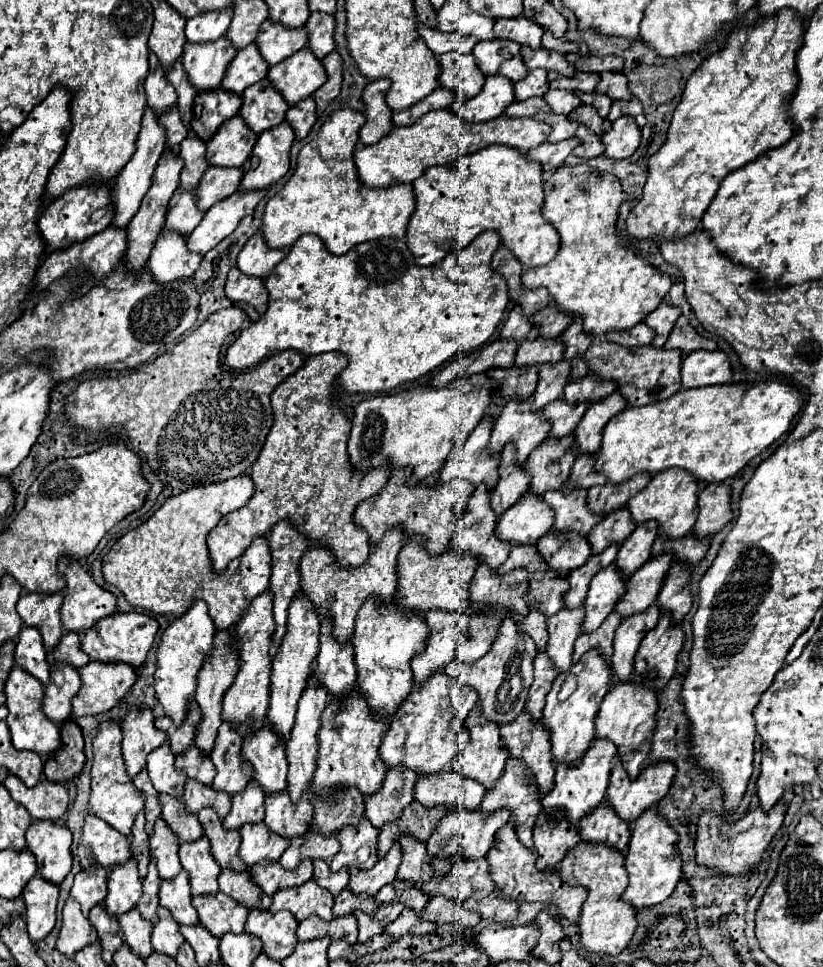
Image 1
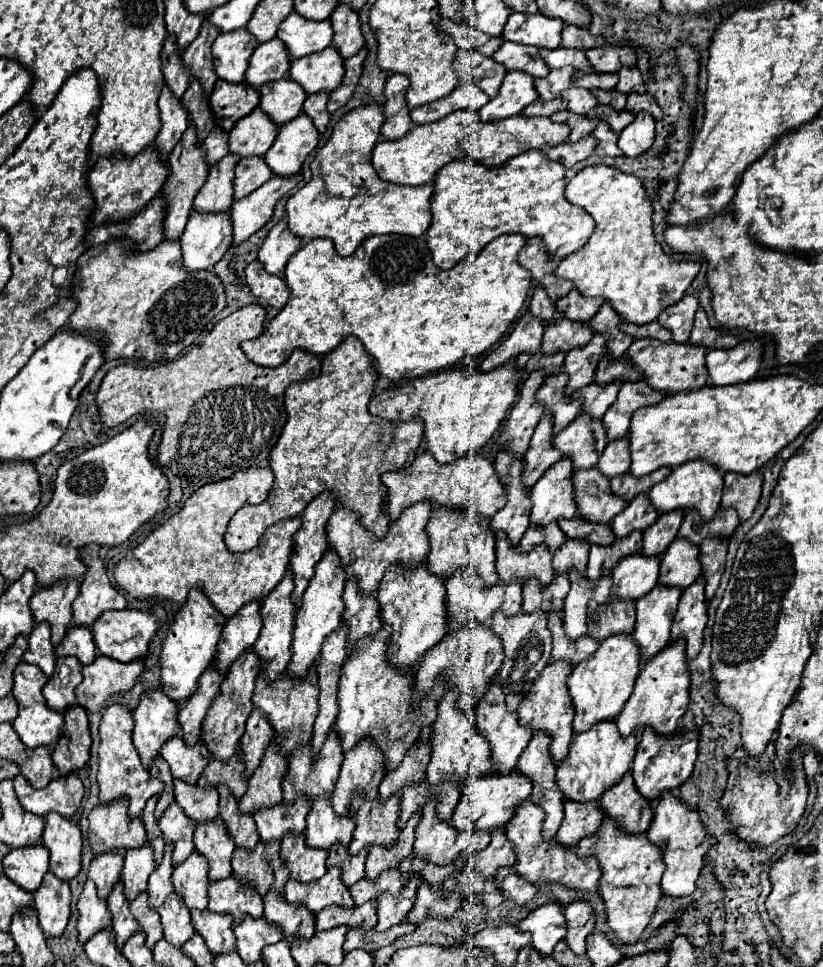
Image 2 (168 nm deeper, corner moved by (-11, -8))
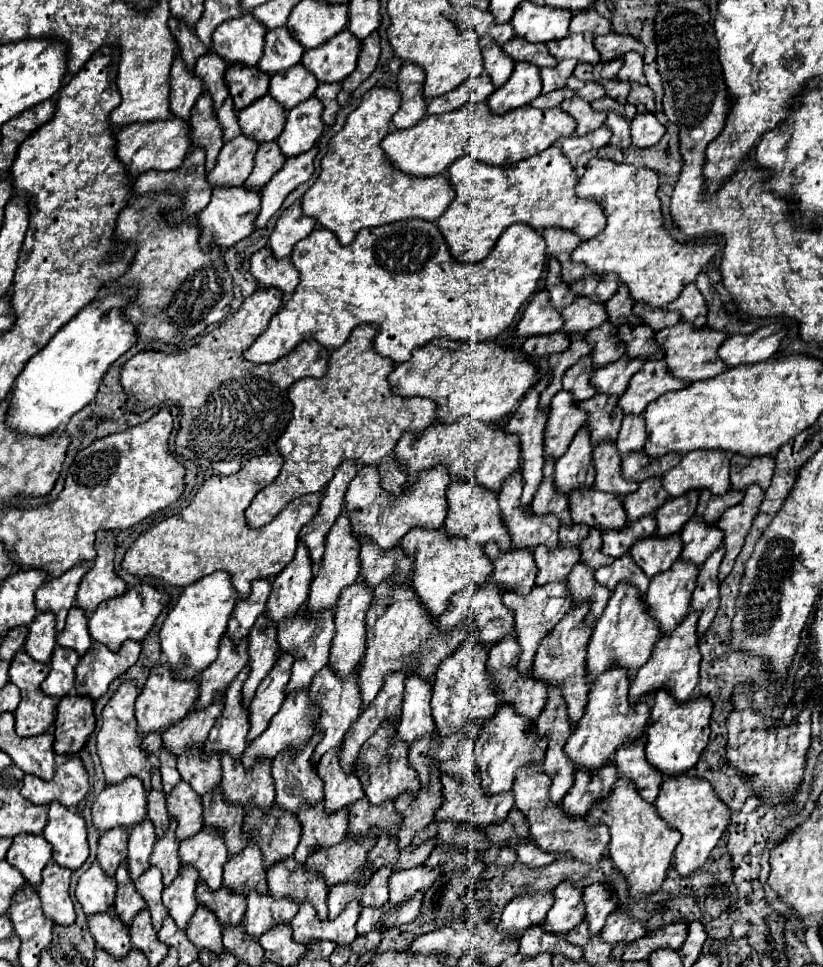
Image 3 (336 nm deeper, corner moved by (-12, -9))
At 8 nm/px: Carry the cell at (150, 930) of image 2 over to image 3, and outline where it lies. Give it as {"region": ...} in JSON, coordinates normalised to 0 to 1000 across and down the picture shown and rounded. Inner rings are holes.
{"region":[[[182,896],[165,912],[165,920],[175,927],[175,933],[177,933],[177,939],[182,941],[185,945],[185,956],[187,956],[187,962],[192,964],[194,958],[197,958],[197,951],[204,947],[204,941],[199,939],[197,935],[197,906],[194,906],[194,900],[190,896]]]}

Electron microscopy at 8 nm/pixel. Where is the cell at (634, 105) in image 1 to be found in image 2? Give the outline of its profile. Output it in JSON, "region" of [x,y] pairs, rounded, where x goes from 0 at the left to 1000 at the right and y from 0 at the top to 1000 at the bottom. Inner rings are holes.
{"region":[[[767,96],[767,98],[762,100],[762,115],[767,115],[769,119],[774,119],[774,117],[779,117],[779,115],[789,115],[789,117],[793,117],[793,121],[801,125],[801,121],[798,121],[798,107],[796,107],[796,102],[793,102],[789,96],[784,96],[784,98]]]}

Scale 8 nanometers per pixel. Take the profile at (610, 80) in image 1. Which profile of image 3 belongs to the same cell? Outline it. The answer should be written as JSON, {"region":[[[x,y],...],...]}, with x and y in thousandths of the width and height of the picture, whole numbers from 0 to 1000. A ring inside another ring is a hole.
{"region":[[[763,54],[758,58],[758,68],[751,74],[751,83],[785,87],[785,79],[780,74],[780,58],[775,54]]]}

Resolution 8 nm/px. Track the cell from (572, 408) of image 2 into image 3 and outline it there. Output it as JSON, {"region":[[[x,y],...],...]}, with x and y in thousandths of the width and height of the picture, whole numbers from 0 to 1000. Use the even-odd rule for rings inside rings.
{"region":[[[714,366],[688,383],[683,391],[683,401],[695,405],[695,410],[702,416],[719,412],[724,407],[724,401],[719,401],[719,395],[717,395],[719,385],[722,385],[722,374],[719,374],[719,366]]]}

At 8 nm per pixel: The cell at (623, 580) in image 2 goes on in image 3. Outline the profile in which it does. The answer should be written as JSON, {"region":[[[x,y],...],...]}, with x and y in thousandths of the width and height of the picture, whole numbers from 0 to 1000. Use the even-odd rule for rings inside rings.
{"region":[[[826,552],[821,554],[790,554],[787,558],[775,558],[768,567],[770,581],[783,589],[787,598],[812,589],[826,577]]]}

